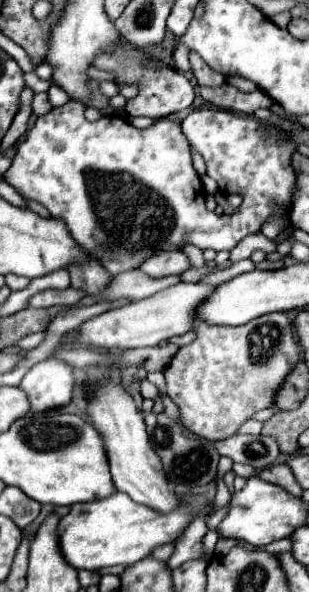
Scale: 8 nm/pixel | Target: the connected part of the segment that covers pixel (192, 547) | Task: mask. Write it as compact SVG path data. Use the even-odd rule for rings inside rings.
M195 518L189 528L183 532L181 540L177 542L177 548L173 552L173 556L167 560L167 568L175 570L179 564L199 558L201 556L201 540L207 532L207 524L205 518Z

